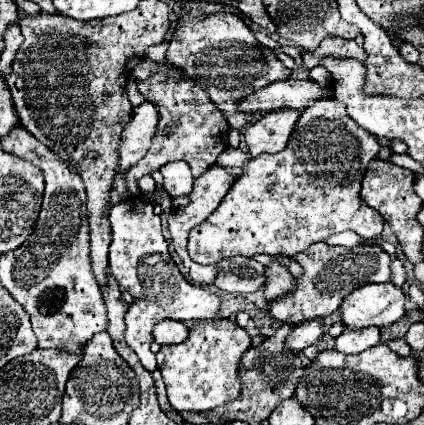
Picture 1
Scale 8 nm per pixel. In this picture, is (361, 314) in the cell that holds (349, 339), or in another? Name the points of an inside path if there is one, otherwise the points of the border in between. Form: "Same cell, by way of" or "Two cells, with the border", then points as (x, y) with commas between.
Two cells, with the border (346, 327), (351, 329), (380, 327), (381, 329)

